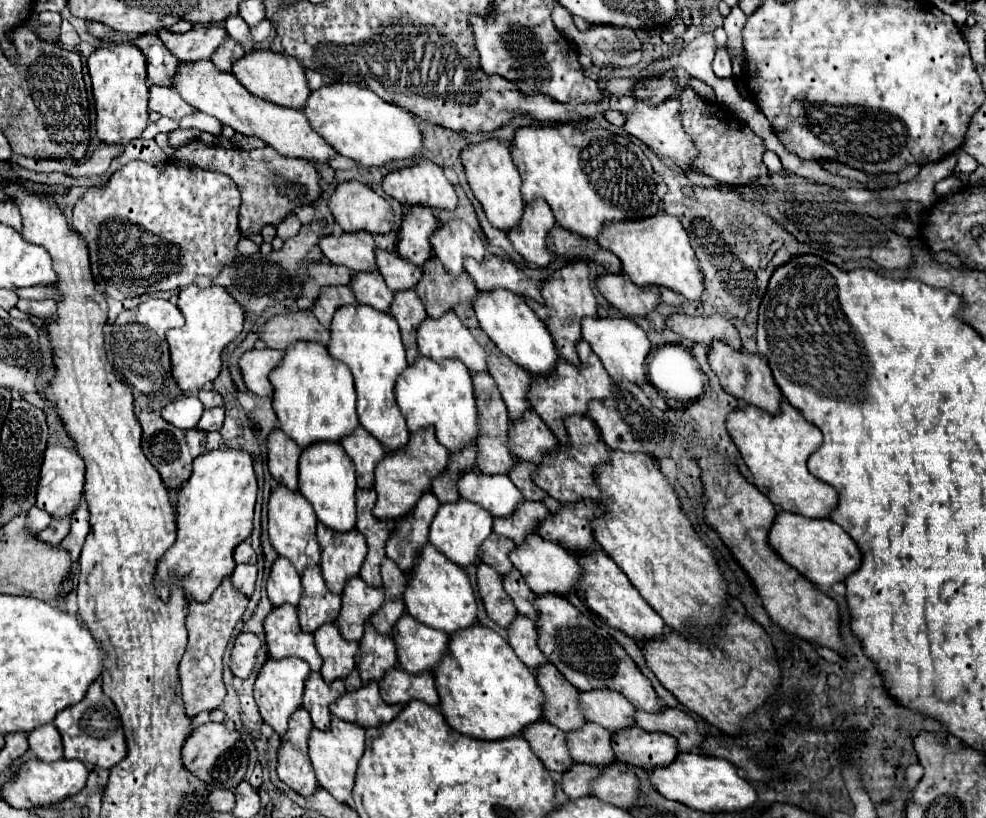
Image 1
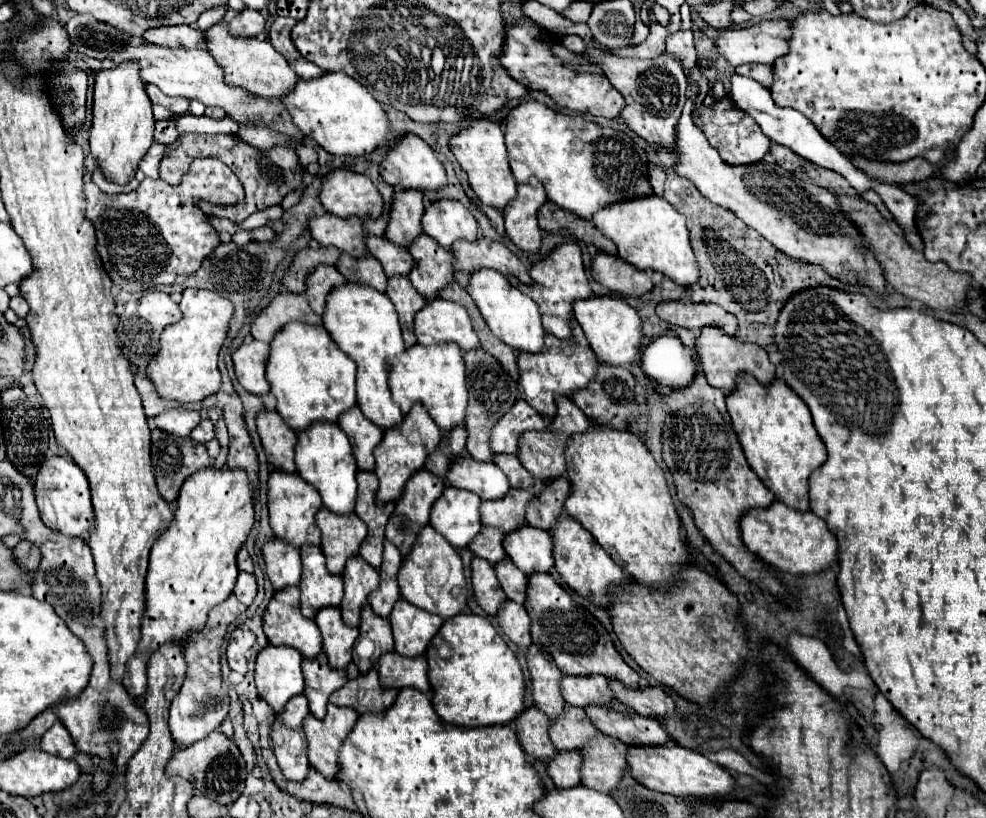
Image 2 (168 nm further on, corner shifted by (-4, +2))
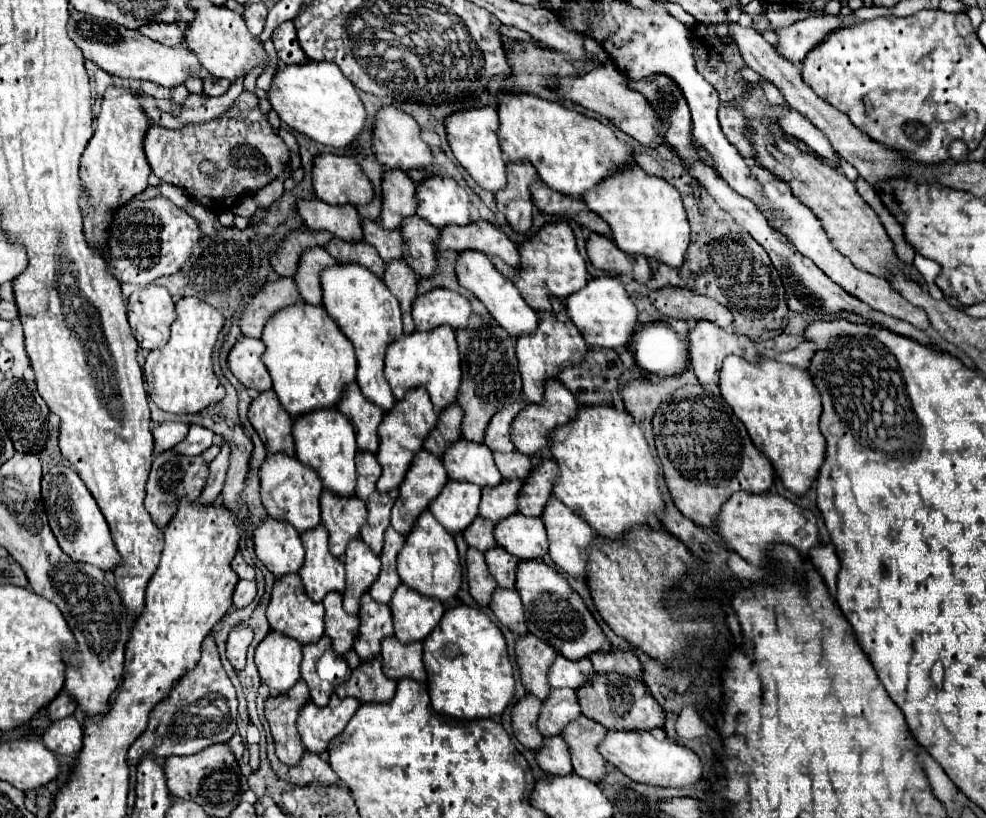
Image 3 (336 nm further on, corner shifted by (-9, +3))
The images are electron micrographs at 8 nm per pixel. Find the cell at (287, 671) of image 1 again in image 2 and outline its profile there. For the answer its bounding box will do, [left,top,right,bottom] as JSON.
[257,644,303,714]

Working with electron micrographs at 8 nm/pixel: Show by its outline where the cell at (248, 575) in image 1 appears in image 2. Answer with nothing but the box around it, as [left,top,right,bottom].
[233,572,257,606]

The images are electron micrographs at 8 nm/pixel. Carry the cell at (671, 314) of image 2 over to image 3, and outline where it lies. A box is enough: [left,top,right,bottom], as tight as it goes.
[650,287,734,327]

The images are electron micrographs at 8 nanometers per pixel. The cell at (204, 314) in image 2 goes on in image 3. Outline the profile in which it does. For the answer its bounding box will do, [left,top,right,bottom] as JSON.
[144,297,226,415]

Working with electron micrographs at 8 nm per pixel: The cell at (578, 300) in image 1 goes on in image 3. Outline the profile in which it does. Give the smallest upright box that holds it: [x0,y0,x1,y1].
[492,221,588,313]

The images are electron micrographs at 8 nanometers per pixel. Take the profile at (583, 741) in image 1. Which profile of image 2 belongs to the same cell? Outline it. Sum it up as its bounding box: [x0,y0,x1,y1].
[549,704,597,750]

